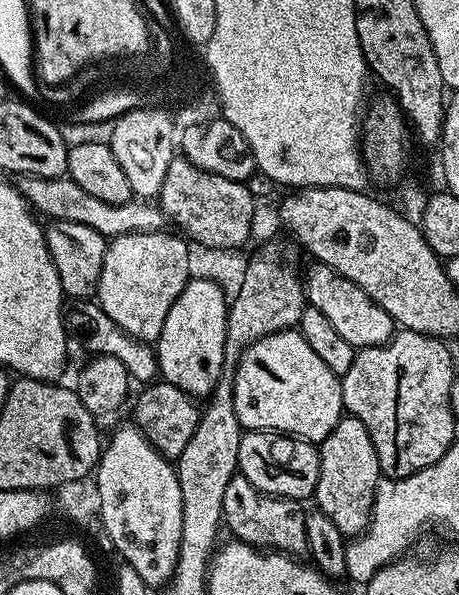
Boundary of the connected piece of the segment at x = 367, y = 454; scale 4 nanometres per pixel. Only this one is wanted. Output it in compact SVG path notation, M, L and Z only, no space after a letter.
M349 414L343 415L332 431L320 441L318 461L320 474L312 497L313 503L318 503L315 504L317 511L328 514L328 518L336 522L336 530L340 530L343 536L358 537L370 521L374 495L380 481L376 450L364 422Z

